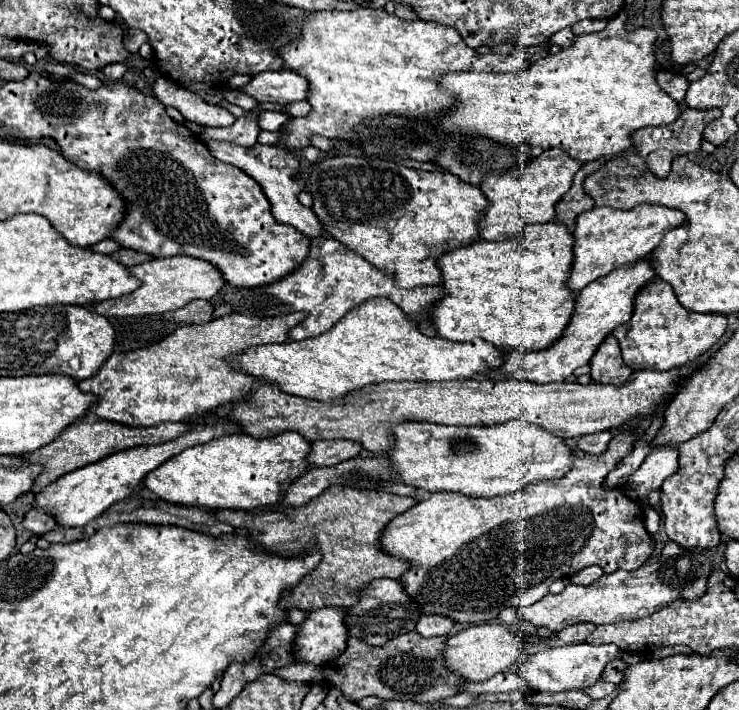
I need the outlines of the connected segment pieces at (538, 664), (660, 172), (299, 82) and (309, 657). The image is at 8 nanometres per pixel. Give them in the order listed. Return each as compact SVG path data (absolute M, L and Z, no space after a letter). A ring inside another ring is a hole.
M588 642L566 644L530 656L524 664L520 664L520 674L534 692L558 694L566 690L582 690L590 688L600 678L604 666L614 658L622 658L620 648L616 648L614 644L604 644L604 646L592 646Z
M682 108L680 116L668 124L668 126L648 126L648 128L640 128L636 132L632 132L630 140L634 144L634 148L638 150L638 154L644 158L644 162L648 164L648 168L656 174L656 176L666 176L672 164L674 156L682 156L682 154L690 154L690 152L698 152L700 150L700 142L702 142L702 130L704 126L718 118L722 112L720 108L708 108L708 110L694 110L694 108Z
M276 70L252 76L250 82L240 90L256 98L256 102L278 102L286 106L290 102L306 98L308 82L296 72Z
M322 608L322 610L314 610L308 614L308 618L298 624L298 636L294 640L294 650L296 650L296 658L302 662L312 662L312 664L326 664L328 660L334 660L336 656L340 656L340 652L344 652L346 642L348 642L348 630L344 628L344 610L340 608Z

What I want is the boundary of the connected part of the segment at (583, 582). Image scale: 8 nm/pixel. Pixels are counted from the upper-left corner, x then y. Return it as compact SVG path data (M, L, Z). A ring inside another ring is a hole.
M588 566L588 568L584 568L582 572L574 574L574 576L570 578L570 582L580 584L580 586L588 586L588 584L596 582L602 574L604 574L604 572L602 572L602 568L600 568L600 566Z

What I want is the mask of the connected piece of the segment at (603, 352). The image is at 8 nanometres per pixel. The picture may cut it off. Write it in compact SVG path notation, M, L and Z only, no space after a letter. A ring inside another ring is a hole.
M612 334L606 336L600 348L594 352L590 368L590 376L602 384L624 384L632 374L632 368L624 364L620 356L620 346Z

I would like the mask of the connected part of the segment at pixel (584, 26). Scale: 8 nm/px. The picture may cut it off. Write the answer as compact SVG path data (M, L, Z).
M586 18L586 20L580 20L572 26L572 32L578 36L578 34L590 34L590 32L600 32L602 28L606 26L606 20L604 18Z

